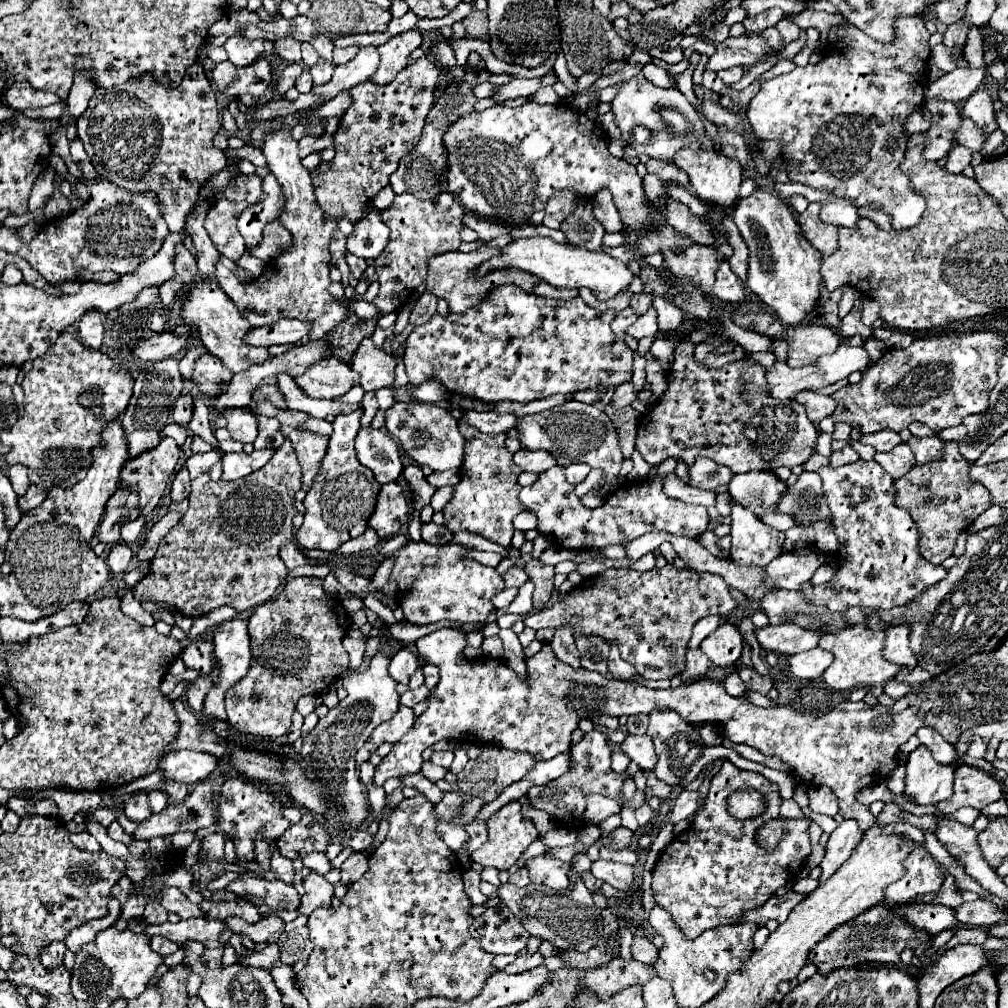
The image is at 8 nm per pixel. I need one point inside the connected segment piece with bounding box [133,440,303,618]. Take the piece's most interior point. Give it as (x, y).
(224, 551)

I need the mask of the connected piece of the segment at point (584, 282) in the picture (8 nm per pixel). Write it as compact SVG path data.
M519 238L509 242L505 248L501 248L501 254L495 258L485 260L477 270L475 276L485 276L493 270L501 268L517 268L523 272L529 272L547 284L555 288L589 288L597 300L609 300L617 292L621 292L633 278L633 274L627 270L625 262L611 258L605 252L589 252L571 244L559 244L551 238Z

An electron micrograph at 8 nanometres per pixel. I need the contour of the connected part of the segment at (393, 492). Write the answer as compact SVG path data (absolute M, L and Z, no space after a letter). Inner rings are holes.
M401 480L389 482L381 488L369 526L377 530L381 538L397 534L409 522L409 498L407 486Z

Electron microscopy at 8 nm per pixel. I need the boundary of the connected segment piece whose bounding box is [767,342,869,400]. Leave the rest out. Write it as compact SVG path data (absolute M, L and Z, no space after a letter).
M839 344L839 348L829 354L829 356L821 356L821 360L817 360L817 364L807 364L801 368L789 368L785 362L775 362L775 366L771 370L767 370L767 386L769 386L769 394L775 398L793 398L797 392L801 390L819 390L823 386L835 384L837 380L847 378L851 372L863 372L869 366L869 354L865 350L865 346L851 346L851 344Z

